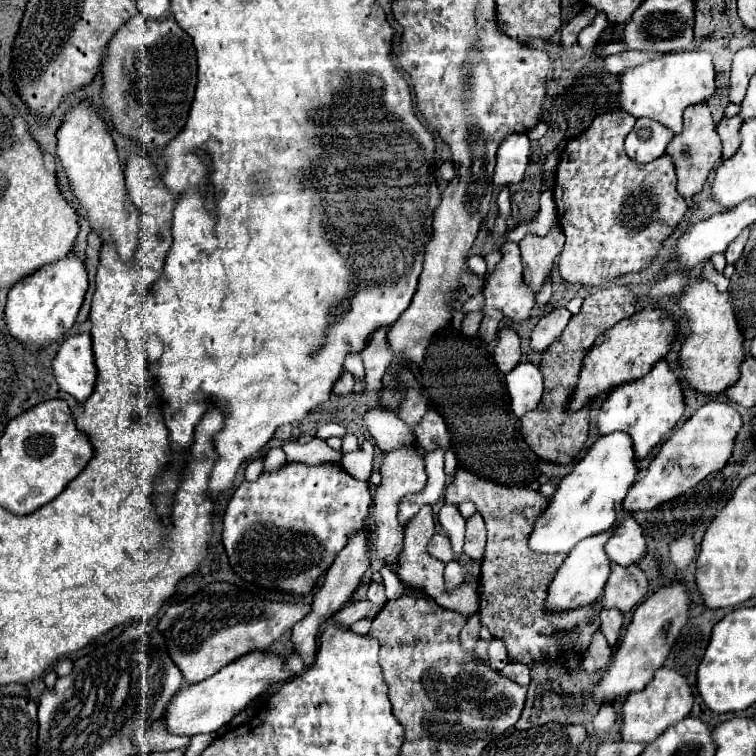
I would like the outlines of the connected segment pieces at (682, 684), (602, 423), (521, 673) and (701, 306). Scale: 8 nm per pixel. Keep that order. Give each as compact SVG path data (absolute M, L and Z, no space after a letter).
M660 667L652 679L652 683L636 693L630 693L622 705L622 741L636 741L636 743L650 743L654 741L658 735L662 735L670 725L674 725L676 721L684 719L690 715L694 705L694 695L692 689L686 681L684 675L668 669L668 667Z
M662 359L648 375L616 387L598 411L598 429L602 435L624 431L636 445L636 457L644 459L676 427L684 415L684 391L676 371Z
M508 663L502 671L504 677L516 681L518 685L528 685L530 683L530 667L522 665L522 663Z
M698 281L690 285L678 305L686 315L688 331L680 349L680 363L684 369L684 379L690 387L702 393L722 393L732 387L740 377L740 365L746 359L744 337L736 323L734 309L728 303L728 293L720 293L714 283Z

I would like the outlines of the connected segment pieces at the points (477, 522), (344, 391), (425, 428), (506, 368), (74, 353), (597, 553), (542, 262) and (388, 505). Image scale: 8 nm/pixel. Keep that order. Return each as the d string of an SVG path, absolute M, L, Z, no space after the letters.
M476 513L466 520L464 553L472 559L482 559L486 547L486 525L484 519Z
M346 371L346 373L340 377L340 381L336 381L334 393L336 393L336 395L350 395L352 391L354 391L354 377Z
M428 409L424 413L424 417L420 419L414 431L416 431L418 445L422 445L424 451L432 451L436 447L442 449L450 447L450 433L446 429L446 423L434 409Z
M504 327L498 333L498 343L494 349L494 361L498 369L502 373L510 373L520 363L520 355L520 337L512 329Z
M88 333L64 339L52 365L60 389L70 393L80 403L90 397L96 383L96 365Z
M612 525L612 529L586 537L584 541L580 541L566 557L566 561L562 563L562 567L558 569L556 577L550 583L548 589L548 609L550 611L568 611L568 609L576 609L580 605L588 605L592 601L596 601L598 597L602 597L604 593L604 585L610 577L610 559L604 553L604 545L610 539L612 531L616 529L616 525Z
M556 225L556 229L552 229L552 233L548 233L546 237L528 235L518 245L522 249L524 281L534 293L538 293L552 273L556 255L564 247L564 235Z
M398 449L392 453L384 453L384 461L380 467L382 473L382 485L376 487L376 499L374 499L374 515L372 515L372 531L370 531L370 543L372 543L372 559L378 559L382 563L388 563L392 573L398 573L398 559L404 539L404 529L396 519L398 513L398 501L404 495L418 493L426 485L426 473L424 473L424 459L420 451L408 451Z

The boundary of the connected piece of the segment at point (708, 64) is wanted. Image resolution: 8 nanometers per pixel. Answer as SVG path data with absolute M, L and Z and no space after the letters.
M684 51L684 53L670 53L660 59L648 61L638 65L636 69L624 71L620 75L620 109L632 113L634 117L648 117L666 125L674 135L682 133L682 113L690 105L706 103L714 91L714 63L710 51Z

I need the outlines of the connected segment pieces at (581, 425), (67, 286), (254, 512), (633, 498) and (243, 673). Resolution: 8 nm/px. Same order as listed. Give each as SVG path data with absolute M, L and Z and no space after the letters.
M608 287L590 293L584 299L580 313L572 315L572 319L568 321L564 333L548 349L542 351L540 371L544 375L544 395L540 405L522 417L522 427L520 427L524 441L540 459L558 465L568 465L584 449L588 439L592 405L586 405L576 413L568 413L568 403L576 389L576 381L584 365L584 357L592 349L596 337L600 337L606 329L612 329L618 321L636 313L636 303L638 303L638 295L632 293L630 287Z
M68 253L64 259L44 265L42 269L30 273L12 285L6 303L6 323L8 331L28 345L32 351L38 351L44 345L50 345L58 337L68 337L68 329L74 325L78 309L84 301L88 289L88 275L84 261L76 253Z
M288 463L278 471L262 473L256 481L242 481L234 491L224 513L222 543L232 571L248 583L264 589L278 589L292 595L308 595L318 577L332 565L336 555L346 547L348 539L366 525L372 503L370 487L348 475L340 465L304 465Z
M710 401L704 407L700 407L680 429L672 431L668 441L662 443L648 471L636 481L636 485L632 485L628 497L622 501L622 511L634 513L642 509L654 509L660 503L684 495L684 491L698 485L706 475L720 471L732 455L732 447L740 427L742 419L734 405Z
M252 651L244 657L232 661L228 667L220 669L216 675L188 685L182 689L166 707L164 721L170 729L170 733L176 735L198 735L198 733L216 733L220 727L228 725L232 717L236 717L240 711L246 709L250 701L254 701L262 691L266 691L270 685L282 683L292 679L294 673L286 669L284 657L280 653L270 651Z

